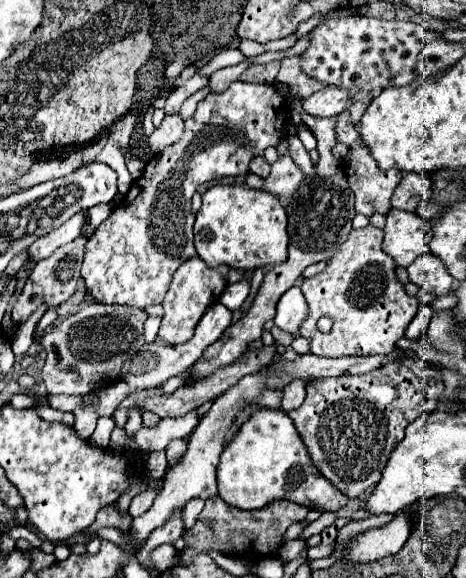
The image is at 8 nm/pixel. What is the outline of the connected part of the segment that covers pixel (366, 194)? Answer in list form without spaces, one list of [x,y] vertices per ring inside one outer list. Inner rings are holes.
[[[362,141],[348,149],[344,173],[356,197],[356,213],[366,217],[390,211],[390,197],[402,179],[400,169],[382,171]]]

